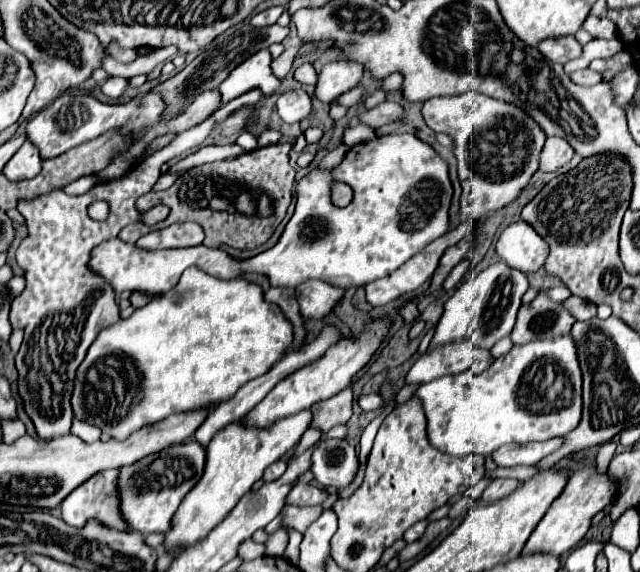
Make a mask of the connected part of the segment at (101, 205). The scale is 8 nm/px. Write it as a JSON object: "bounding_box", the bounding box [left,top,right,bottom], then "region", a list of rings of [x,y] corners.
{"bounding_box":[88,201,109,221],"region":[[[95,201],[88,208],[89,216],[98,221],[103,221],[108,217],[109,206],[105,201]]]}

